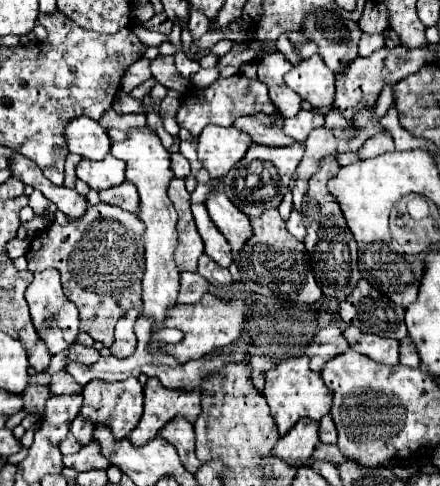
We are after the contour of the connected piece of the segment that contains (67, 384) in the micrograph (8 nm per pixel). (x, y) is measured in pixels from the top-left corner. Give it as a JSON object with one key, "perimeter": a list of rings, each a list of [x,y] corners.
{"perimeter":[[[63,370],[53,374],[49,388],[51,388],[51,394],[75,394],[75,392],[81,392],[81,386]]]}

